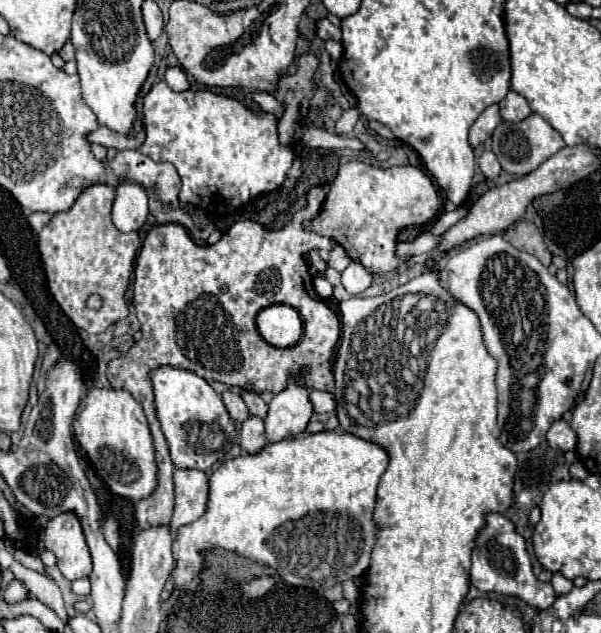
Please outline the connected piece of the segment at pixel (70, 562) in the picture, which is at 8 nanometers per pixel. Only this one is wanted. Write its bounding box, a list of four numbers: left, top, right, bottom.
[41,512,91,582]

